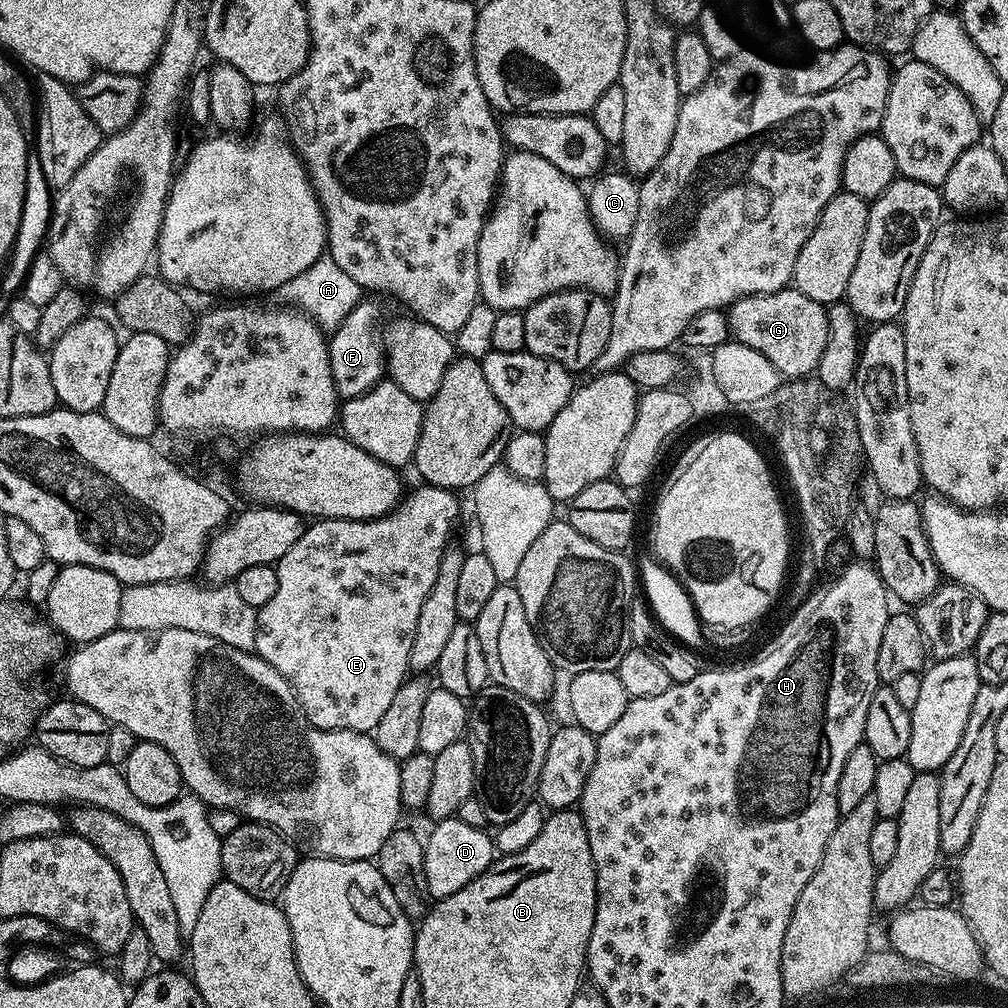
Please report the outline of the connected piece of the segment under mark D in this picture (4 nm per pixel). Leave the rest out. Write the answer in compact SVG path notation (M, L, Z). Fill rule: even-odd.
M459 818L438 820L431 825L432 833L424 840L424 869L428 895L433 901L445 900L450 894L458 894L464 886L474 882L494 862L494 840L485 829L466 826Z

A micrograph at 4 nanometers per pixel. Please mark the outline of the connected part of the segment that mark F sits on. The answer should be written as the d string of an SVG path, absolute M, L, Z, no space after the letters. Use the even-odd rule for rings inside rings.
M372 298L361 299L360 304L354 306L354 310L334 329L328 341L330 374L334 374L336 394L341 401L366 394L386 376L382 336L378 328L376 332L376 319L380 316L380 308L368 299Z

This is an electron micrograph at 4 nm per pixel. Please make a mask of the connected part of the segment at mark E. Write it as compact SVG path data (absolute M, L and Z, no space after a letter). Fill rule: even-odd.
M421 483L419 487L414 489L409 496L407 493L392 511L378 517L376 520L320 520L319 522L309 523L304 529L302 538L298 538L298 542L294 542L294 546L290 546L290 550L286 550L286 554L282 554L282 558L274 566L278 574L278 591L274 594L274 598L270 598L270 602L266 602L266 606L262 606L257 611L257 638L254 652L255 655L263 658L270 666L274 666L274 670L278 670L278 674L282 674L282 678L286 678L286 682L290 682L294 693L294 700L298 705L299 711L304 719L308 723L313 724L315 728L325 728L327 732L330 730L350 730L351 732L371 733L378 726L378 722L382 722L382 714L386 714L386 709L390 706L392 699L394 699L394 694L398 694L398 690L409 675L410 642L414 642L414 630L418 630L418 614L422 611L422 602L426 602L426 594L430 594L431 588L434 587L434 578L438 578L438 568L442 566L444 551L450 547L451 540L448 539L452 536L452 527L455 526L456 519L460 516L460 500L456 497L459 495L453 489L439 488L433 484L425 483Z

